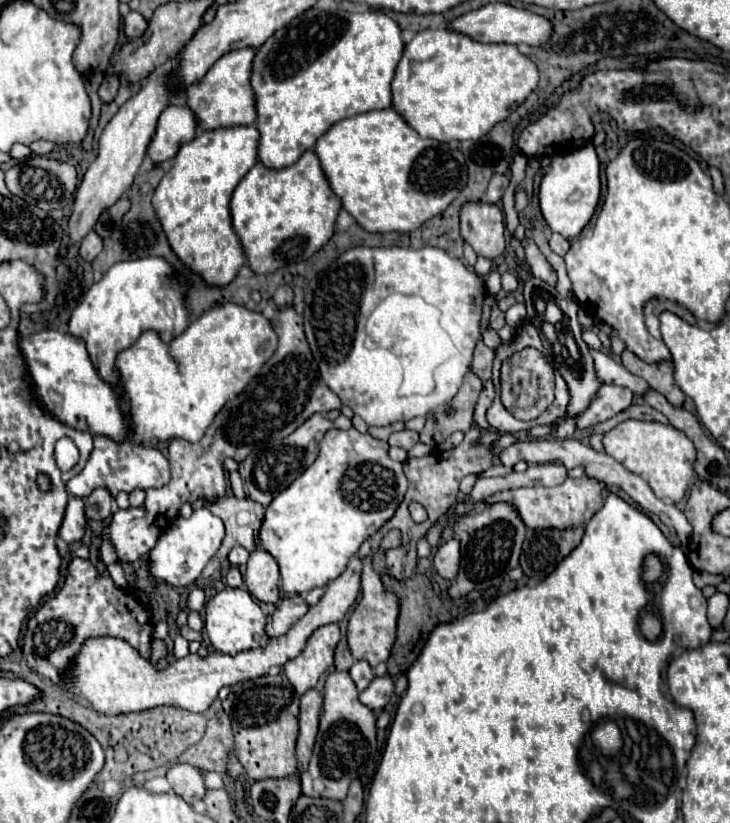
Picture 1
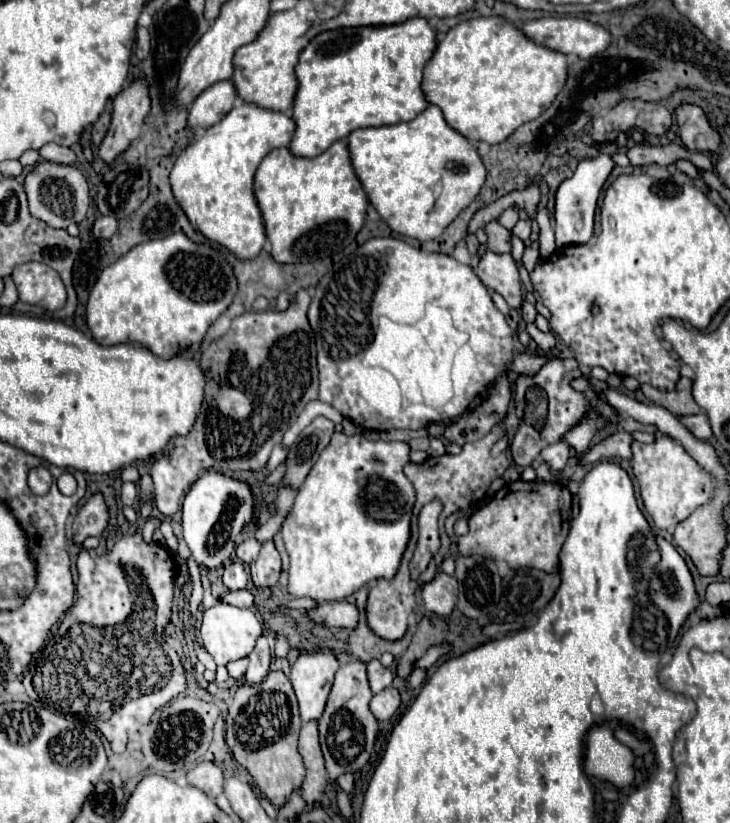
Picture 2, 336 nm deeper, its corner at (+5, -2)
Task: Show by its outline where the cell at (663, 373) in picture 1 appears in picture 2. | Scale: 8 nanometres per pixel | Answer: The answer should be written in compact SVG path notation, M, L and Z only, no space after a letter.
M679 379L677 387L673 391L657 391L655 387L649 385L641 385L641 393L655 405L669 409L673 415L677 417L685 417L685 415L697 415L701 411L701 407L695 403L693 395L691 395L691 379Z

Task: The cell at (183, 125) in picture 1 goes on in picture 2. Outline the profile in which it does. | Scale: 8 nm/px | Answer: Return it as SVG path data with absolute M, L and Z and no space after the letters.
M217 81L207 87L189 109L189 125L197 131L199 127L211 127L219 123L235 105L237 89L233 81Z

